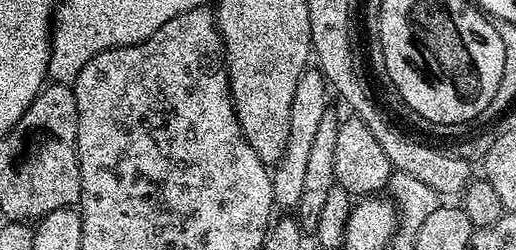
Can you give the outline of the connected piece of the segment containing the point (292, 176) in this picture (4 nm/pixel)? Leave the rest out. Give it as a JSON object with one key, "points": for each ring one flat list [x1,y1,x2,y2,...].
{"points":[[306,70,302,78,298,78,298,90,294,90,294,106,290,106,290,142,286,142,284,159,272,172,272,202,277,209,295,209,298,198,302,198,302,185,310,150,318,134,322,114,330,110,328,96,330,97,328,81,319,70]]}

